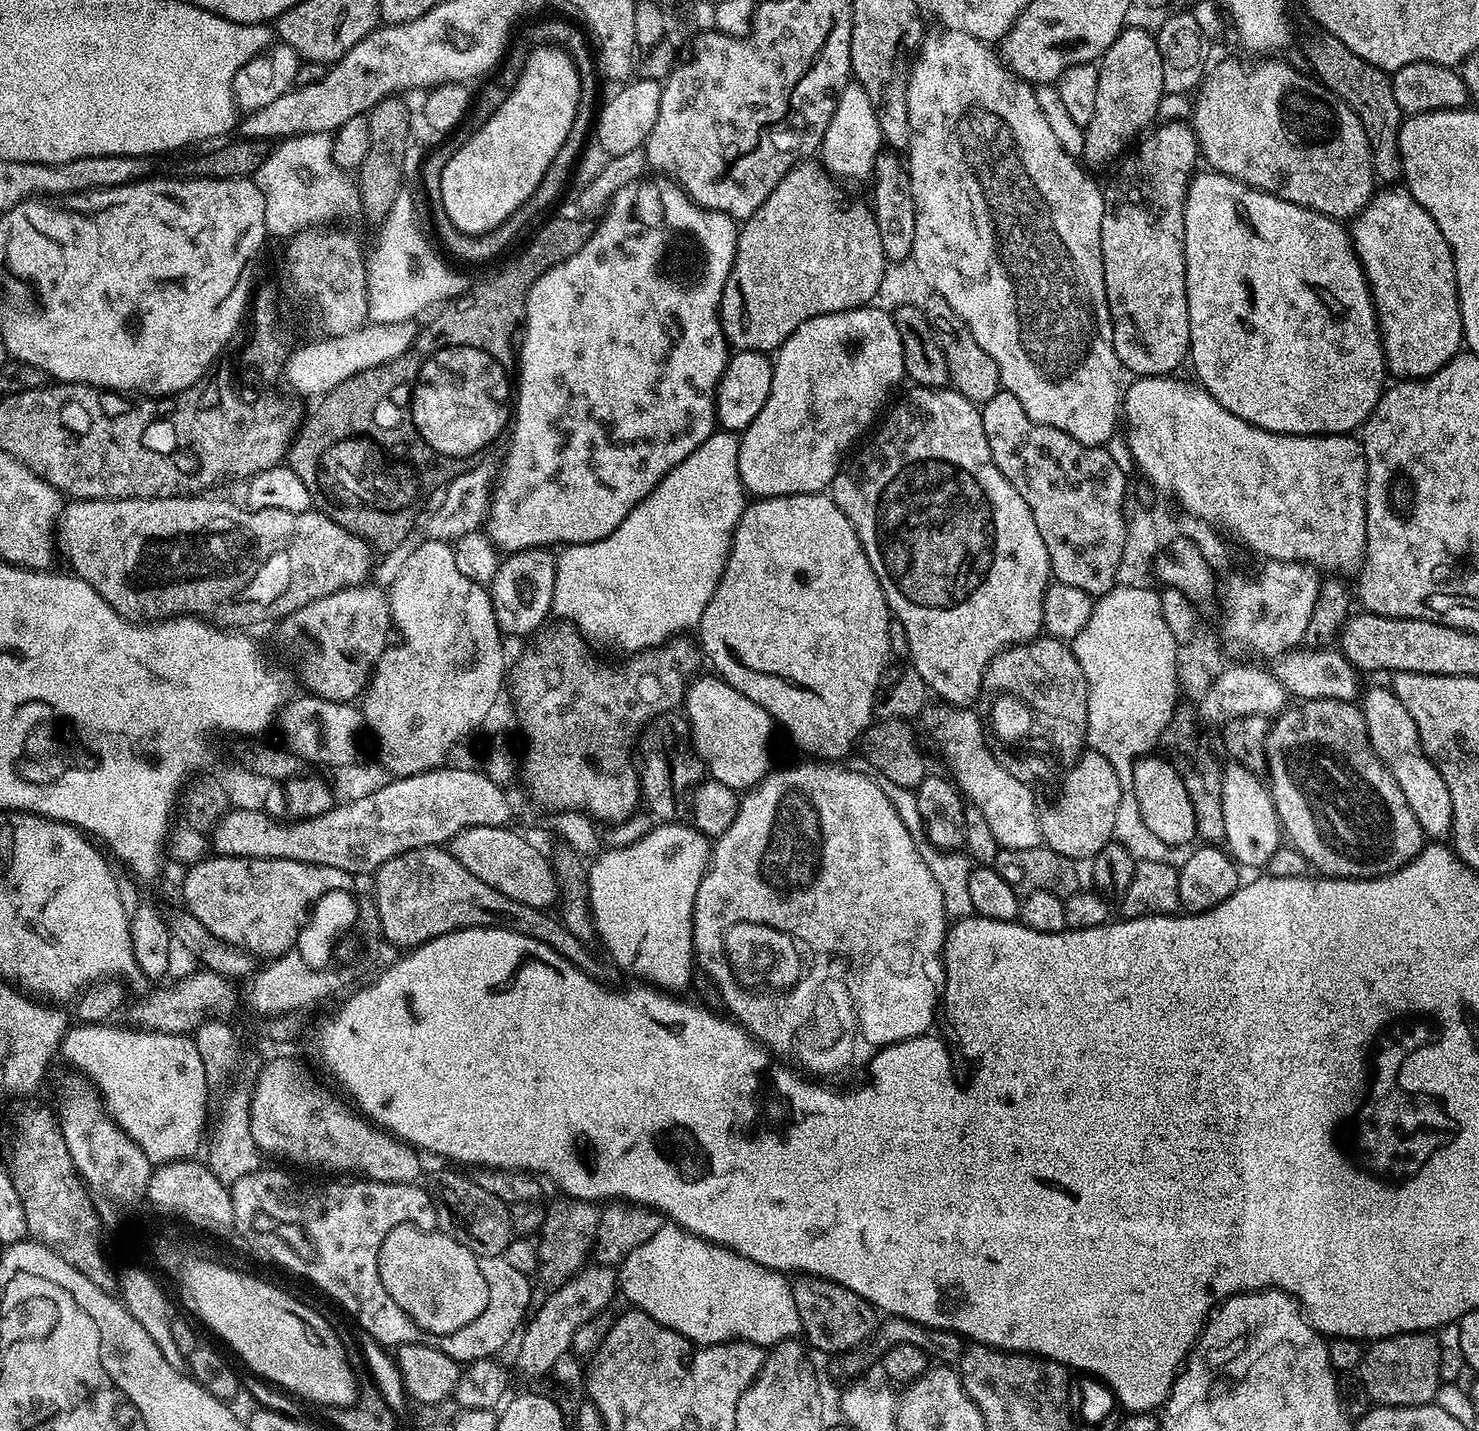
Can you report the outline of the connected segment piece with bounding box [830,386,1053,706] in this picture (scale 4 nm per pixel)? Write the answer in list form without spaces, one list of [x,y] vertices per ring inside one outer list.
[[[951,387],[911,389],[892,409],[887,409],[883,417],[884,425],[875,429],[876,437],[869,448],[864,448],[856,456],[852,465],[841,467],[830,485],[830,495],[836,505],[850,518],[856,533],[866,550],[878,580],[888,599],[888,607],[892,615],[906,630],[908,638],[908,656],[911,667],[922,674],[925,684],[933,693],[936,692],[948,706],[972,706],[980,699],[980,688],[984,684],[984,671],[995,656],[999,656],[1005,648],[1014,644],[1025,644],[1027,640],[1035,640],[1041,635],[1044,627],[1044,595],[1053,579],[1050,554],[1046,550],[1046,542],[1042,542],[1042,534],[1038,534],[1038,522],[1034,522],[1034,514],[1026,502],[1023,491],[1013,481],[998,470],[990,452],[990,442],[986,440],[986,430],[982,426],[981,409],[971,400],[953,390]]]

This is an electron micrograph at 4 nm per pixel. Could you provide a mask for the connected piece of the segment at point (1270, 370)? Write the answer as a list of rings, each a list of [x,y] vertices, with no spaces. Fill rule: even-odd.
[[[1200,170],[1188,181],[1188,193],[1184,203],[1184,253],[1186,254],[1186,302],[1188,303],[1188,317],[1190,318],[1190,364],[1196,367],[1195,379],[1215,398],[1222,407],[1230,410],[1238,418],[1250,422],[1267,432],[1281,432],[1287,436],[1334,436],[1337,434],[1352,434],[1357,431],[1367,420],[1368,415],[1376,409],[1376,403],[1384,395],[1386,387],[1386,361],[1384,359],[1384,342],[1380,334],[1380,326],[1376,315],[1376,302],[1372,299],[1372,290],[1368,282],[1368,275],[1364,273],[1364,266],[1356,254],[1355,247],[1349,229],[1341,221],[1333,220],[1330,216],[1323,216],[1320,212],[1314,212],[1311,208],[1303,208],[1292,204],[1288,200],[1278,198],[1272,192],[1264,192],[1260,188],[1251,188],[1236,180],[1233,176],[1227,176],[1215,170]]]

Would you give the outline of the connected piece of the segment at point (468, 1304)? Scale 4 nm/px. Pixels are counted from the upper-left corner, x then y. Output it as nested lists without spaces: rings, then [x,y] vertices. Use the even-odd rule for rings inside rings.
[[[408,1223],[394,1227],[380,1244],[379,1276],[390,1298],[428,1333],[448,1335],[469,1325],[489,1302],[479,1257],[442,1230]]]

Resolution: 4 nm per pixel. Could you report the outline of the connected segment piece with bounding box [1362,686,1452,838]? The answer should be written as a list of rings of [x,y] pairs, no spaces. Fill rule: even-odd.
[[[1384,686],[1372,688],[1365,694],[1362,711],[1372,749],[1376,757],[1388,767],[1390,774],[1394,774],[1394,782],[1402,786],[1402,794],[1406,794],[1406,802],[1410,802],[1410,810],[1414,810],[1414,818],[1418,818],[1425,837],[1447,837],[1452,831],[1450,790],[1446,790],[1446,782],[1440,771],[1424,755],[1418,726],[1414,718],[1410,718],[1410,710],[1402,706],[1391,687]]]

